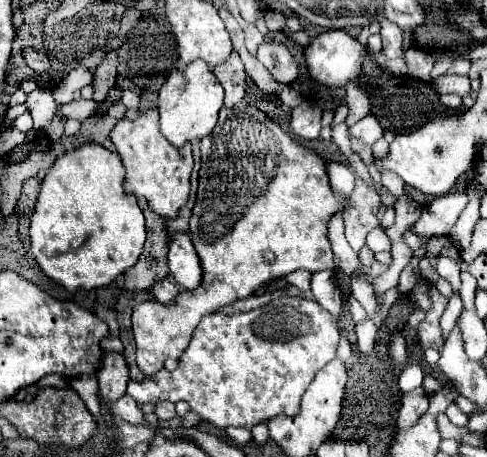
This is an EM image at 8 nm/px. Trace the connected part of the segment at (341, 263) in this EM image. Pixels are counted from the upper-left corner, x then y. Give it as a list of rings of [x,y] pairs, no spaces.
[[[343,213],[333,215],[333,219],[329,221],[329,243],[333,249],[333,261],[335,267],[339,271],[343,271],[347,277],[353,277],[359,273],[359,259],[353,253],[353,249],[349,247],[345,235],[343,235]]]

